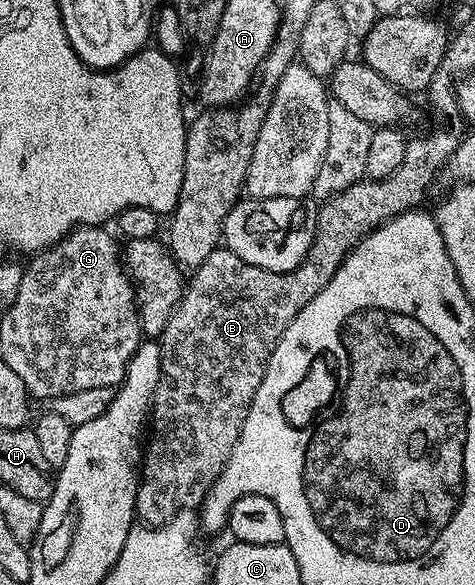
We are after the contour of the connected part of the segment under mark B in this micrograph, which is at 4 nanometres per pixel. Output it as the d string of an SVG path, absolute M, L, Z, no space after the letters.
M437 129L434 133L429 133L426 137L408 138L409 146L407 147L407 155L403 155L403 163L391 175L387 175L378 181L366 179L355 183L351 187L347 187L347 191L339 191L339 195L334 197L326 197L320 202L319 208L316 210L317 226L315 227L315 239L311 245L311 251L307 253L303 259L303 263L299 267L295 267L286 273L276 273L275 271L267 271L263 267L255 267L251 263L243 263L243 259L239 259L239 255L235 255L230 249L219 247L211 255L207 255L207 259L203 259L203 263L198 269L192 270L190 279L184 286L181 299L177 306L173 309L173 314L169 316L169 320L165 322L165 329L161 332L159 344L161 347L161 374L159 375L159 383L155 387L155 395L153 396L153 408L151 410L151 428L147 433L147 444L143 449L143 464L139 470L139 484L137 487L137 512L136 516L141 517L146 526L156 527L165 525L175 515L186 511L193 511L200 506L201 502L209 494L209 488L219 480L221 473L225 469L225 464L231 459L231 451L235 451L235 443L239 443L239 435L243 423L247 419L247 411L251 407L251 403L255 399L255 391L259 391L259 387L263 383L263 375L269 366L271 355L275 351L275 347L279 343L279 339L287 331L287 327L295 319L295 315L299 315L299 311L303 311L303 307L307 307L307 303L311 299L315 299L315 295L319 295L319 291L323 291L323 287L327 287L327 283L331 283L331 279L335 275L335 271L339 271L339 267L345 261L345 256L363 240L368 233L374 233L377 228L383 223L387 223L391 218L397 217L401 213L408 213L416 210L417 205L425 197L425 192L433 185L433 180L437 177L437 172L440 174L444 170L449 157L457 150L459 133L453 129Z

